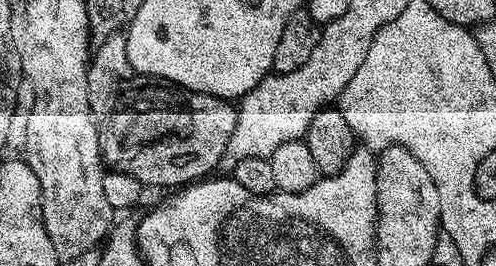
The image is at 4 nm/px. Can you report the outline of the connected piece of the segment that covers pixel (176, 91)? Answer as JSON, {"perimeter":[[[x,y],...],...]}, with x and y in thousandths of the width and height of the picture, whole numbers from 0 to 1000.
{"perimeter":[[[272,286],[250,320],[240,357],[240,376],[232,391],[232,410],[214,432],[210,459],[216,462],[206,462],[200,492],[200,568],[208,579],[210,613],[214,613],[226,643],[268,665],[270,677],[282,684],[288,707],[300,707],[300,699],[353,699],[351,707],[367,707],[383,688],[415,673],[440,643],[433,635],[440,632],[442,605],[448,613],[456,590],[462,511],[470,511],[470,481],[478,466],[480,447],[482,417],[460,372],[440,368],[413,346],[383,338],[371,323],[357,323],[349,308],[331,308],[302,286]]]}

